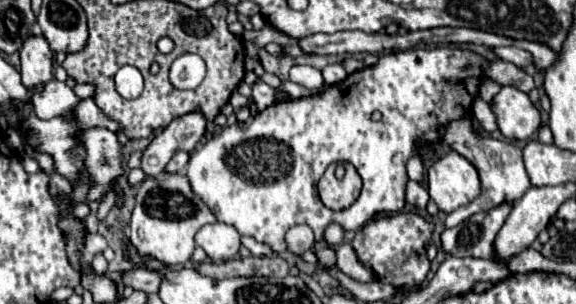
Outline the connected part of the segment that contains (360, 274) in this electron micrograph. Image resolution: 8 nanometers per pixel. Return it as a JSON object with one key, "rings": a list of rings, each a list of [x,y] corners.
{"rings":[[[343,242],[341,246],[337,246],[337,266],[339,270],[343,270],[345,274],[349,274],[359,282],[371,282],[375,278],[373,272],[357,260],[357,254],[349,242]]]}

